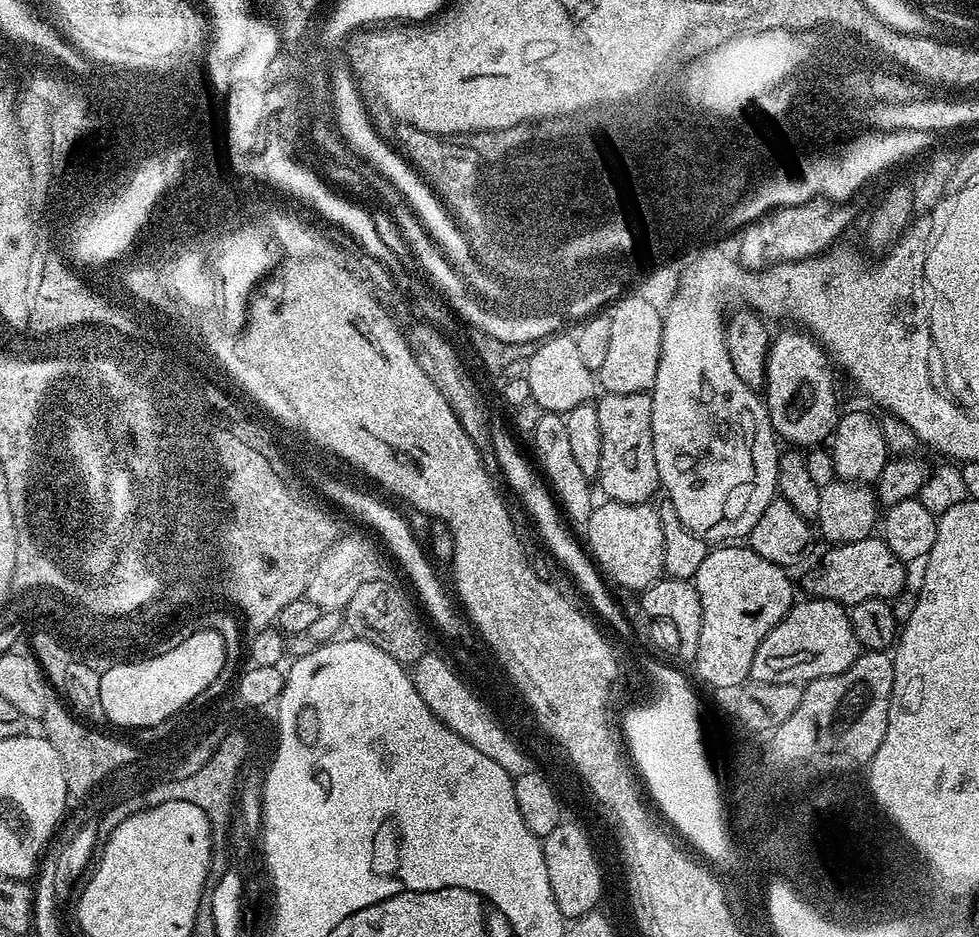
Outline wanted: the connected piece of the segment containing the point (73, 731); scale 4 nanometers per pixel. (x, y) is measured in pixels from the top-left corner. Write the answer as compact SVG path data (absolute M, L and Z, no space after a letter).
M49 683L48 696L52 696L52 704L48 704L48 712L44 712L44 716L38 721L40 728L43 728L41 731L45 739L58 750L58 756L62 758L69 799L84 798L95 787L98 788L104 784L102 776L108 770L116 768L122 762L132 760L134 752L122 744L110 742L109 733L100 731L78 719Z

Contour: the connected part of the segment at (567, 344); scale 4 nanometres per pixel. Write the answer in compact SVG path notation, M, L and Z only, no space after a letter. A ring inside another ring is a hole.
M553 335L545 339L526 362L526 377L529 382L531 401L543 411L567 414L574 406L589 403L597 395L598 380L590 370L586 370L578 346L571 335ZM593 395L593 396L592 396Z

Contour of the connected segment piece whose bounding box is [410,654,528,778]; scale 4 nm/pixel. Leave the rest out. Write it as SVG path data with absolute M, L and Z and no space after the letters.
M425 654L423 658L416 661L411 669L410 675L422 702L426 702L429 710L450 730L454 730L454 734L458 734L458 738L470 742L470 746L474 746L474 750L486 754L486 758L490 758L493 762L498 762L498 766L502 766L502 770L506 770L512 777L526 774L528 772L527 763L524 756L521 755L524 748L516 741L510 742L505 739L500 728L493 724L485 711L481 711L480 704L477 704L476 700L473 700L472 696L464 691L461 684L457 683L456 677L452 676L451 672L444 667L444 664L441 663L443 657L440 654L433 656Z

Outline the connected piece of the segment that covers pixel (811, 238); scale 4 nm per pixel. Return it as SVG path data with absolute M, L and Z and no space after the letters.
M875 193L869 198L859 197L857 202L834 202L817 196L796 208L778 208L759 220L743 225L738 236L738 260L745 268L759 270L770 264L789 264L807 256L818 256L833 247L839 241L836 239L852 224L860 230L865 229L878 204L879 195Z

